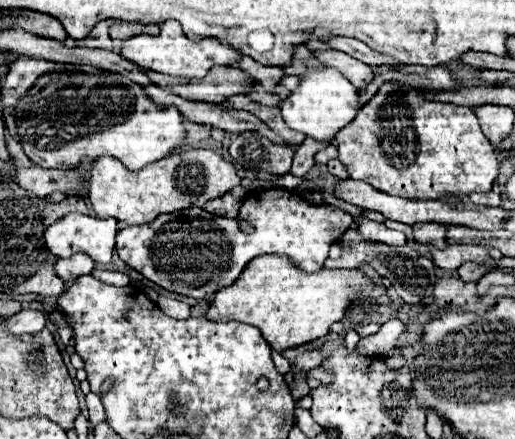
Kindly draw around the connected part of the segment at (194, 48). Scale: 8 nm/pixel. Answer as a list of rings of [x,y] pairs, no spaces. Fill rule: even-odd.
[[[167,20],[161,24],[161,34],[149,36],[149,34],[139,34],[123,42],[123,58],[135,62],[141,68],[155,70],[159,74],[169,74],[169,76],[183,76],[183,78],[203,78],[211,66],[217,64],[233,64],[239,60],[239,52],[233,50],[229,44],[219,42],[217,38],[203,38],[203,40],[191,40],[183,34],[181,24],[177,20]]]

